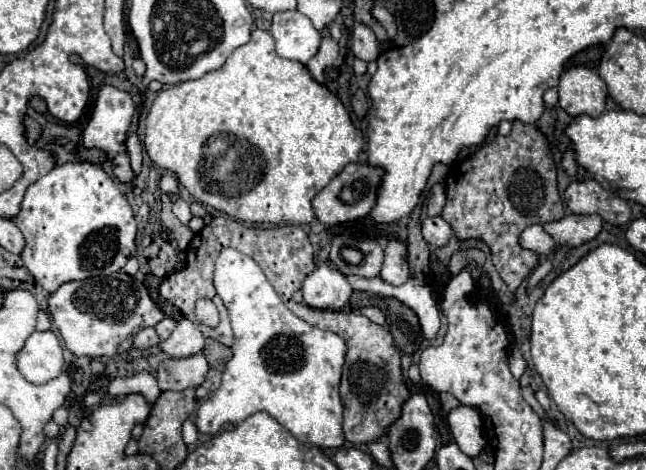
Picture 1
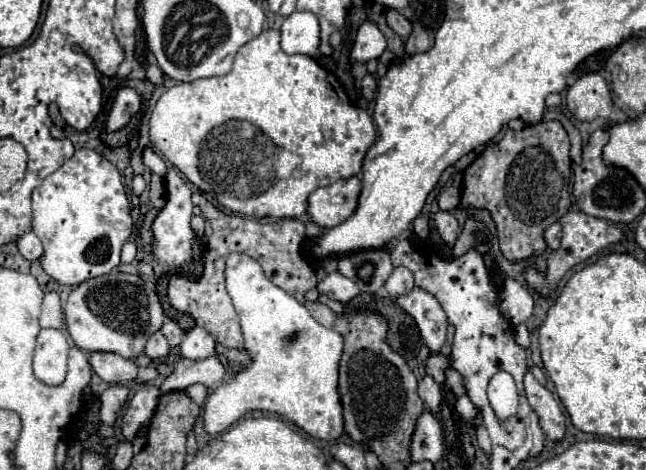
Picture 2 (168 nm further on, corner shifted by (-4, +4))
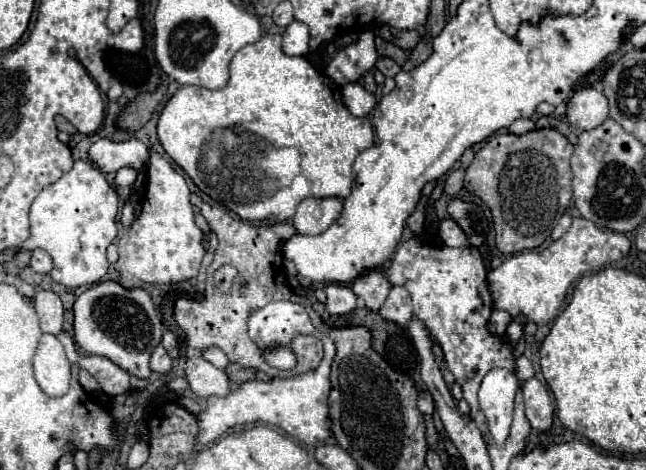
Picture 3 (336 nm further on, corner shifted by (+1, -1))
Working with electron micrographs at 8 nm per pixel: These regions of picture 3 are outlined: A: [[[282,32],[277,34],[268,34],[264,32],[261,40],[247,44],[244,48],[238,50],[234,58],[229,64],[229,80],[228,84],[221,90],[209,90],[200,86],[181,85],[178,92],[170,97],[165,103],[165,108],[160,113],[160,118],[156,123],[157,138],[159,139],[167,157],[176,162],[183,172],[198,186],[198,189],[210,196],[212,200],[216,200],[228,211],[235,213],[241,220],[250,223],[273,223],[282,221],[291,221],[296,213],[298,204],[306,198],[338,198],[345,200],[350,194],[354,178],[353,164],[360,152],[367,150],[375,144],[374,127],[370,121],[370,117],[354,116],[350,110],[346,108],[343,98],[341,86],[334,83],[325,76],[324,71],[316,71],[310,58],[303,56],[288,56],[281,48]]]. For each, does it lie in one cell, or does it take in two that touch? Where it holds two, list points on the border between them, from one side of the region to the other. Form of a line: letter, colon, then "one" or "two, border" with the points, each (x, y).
A: one

